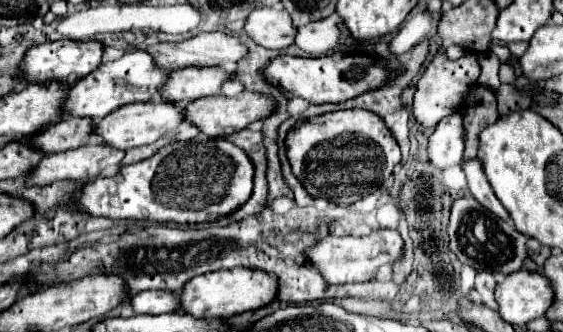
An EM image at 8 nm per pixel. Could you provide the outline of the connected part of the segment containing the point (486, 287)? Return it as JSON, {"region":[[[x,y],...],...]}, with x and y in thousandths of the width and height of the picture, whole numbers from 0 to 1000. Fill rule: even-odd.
{"region":[[[849,813],[842,867],[853,880],[860,916],[863,916],[867,928],[874,928],[877,940],[885,940],[885,910],[881,910],[881,898],[877,898],[877,867],[881,867],[881,843],[877,843],[877,831],[867,825],[867,819],[860,819],[860,813]]]}

